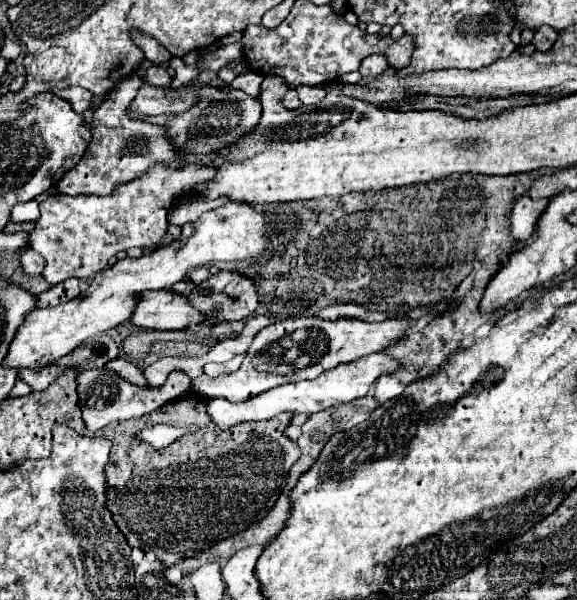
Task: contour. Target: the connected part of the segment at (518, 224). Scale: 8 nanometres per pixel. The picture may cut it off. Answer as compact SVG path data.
M528 195L518 197L510 215L506 217L508 225L510 225L510 233L508 233L510 239L518 241L518 243L526 243L534 231L536 217L546 209L546 205L548 205L548 199L534 201Z

